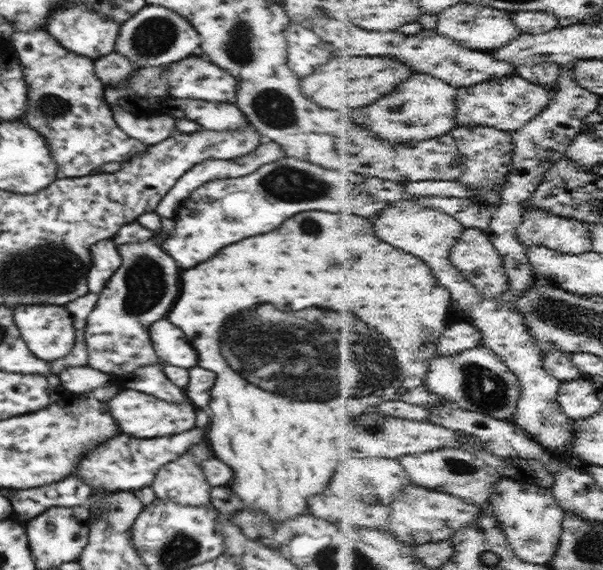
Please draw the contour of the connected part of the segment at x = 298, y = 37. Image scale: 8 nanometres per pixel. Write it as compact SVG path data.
M290 21L285 31L287 41L287 66L301 78L309 76L331 57L327 42L323 42L311 28Z

